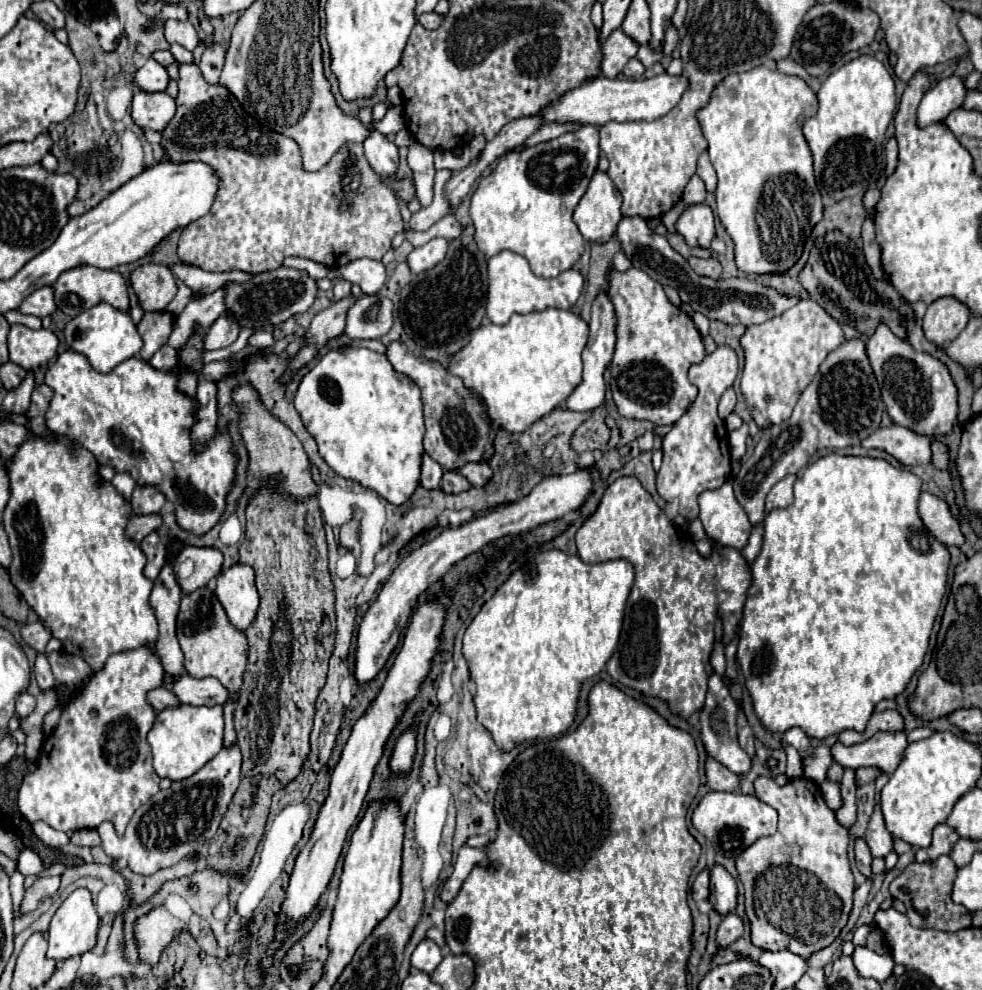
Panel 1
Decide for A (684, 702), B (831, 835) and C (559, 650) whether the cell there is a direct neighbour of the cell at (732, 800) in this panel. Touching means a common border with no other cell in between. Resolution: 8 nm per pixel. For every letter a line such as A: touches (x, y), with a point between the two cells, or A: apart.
A: apart
B: touches (767, 835)
C: apart

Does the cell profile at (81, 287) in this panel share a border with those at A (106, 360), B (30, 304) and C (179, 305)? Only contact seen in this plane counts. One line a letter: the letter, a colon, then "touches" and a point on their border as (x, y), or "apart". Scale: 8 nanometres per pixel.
A: touches (98, 303)
B: touches (53, 296)
C: apart

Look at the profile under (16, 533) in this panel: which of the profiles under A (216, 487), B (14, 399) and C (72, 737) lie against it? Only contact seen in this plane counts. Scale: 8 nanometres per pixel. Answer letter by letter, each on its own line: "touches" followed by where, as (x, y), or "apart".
A: touches (61, 433)
B: touches (30, 400)
C: touches (123, 651)

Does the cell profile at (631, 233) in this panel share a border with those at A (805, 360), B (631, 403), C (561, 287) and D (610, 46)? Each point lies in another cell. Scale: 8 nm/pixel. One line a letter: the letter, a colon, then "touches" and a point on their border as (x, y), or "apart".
A: touches (775, 315)
B: touches (648, 275)
C: apart
D: apart

